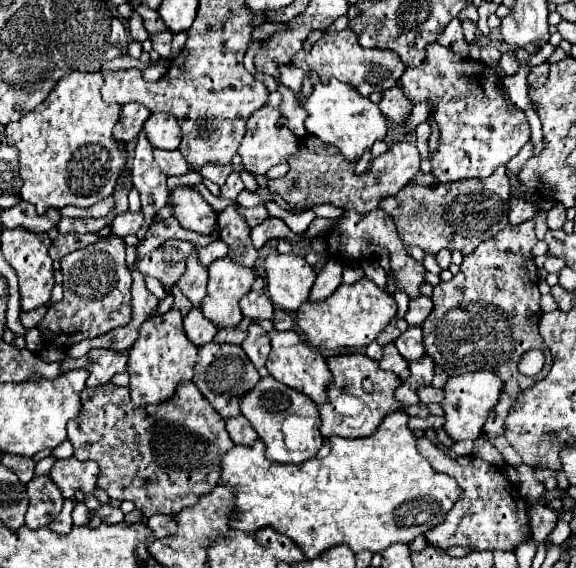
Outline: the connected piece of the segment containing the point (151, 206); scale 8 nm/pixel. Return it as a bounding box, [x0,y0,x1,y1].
[130,131,168,241]

